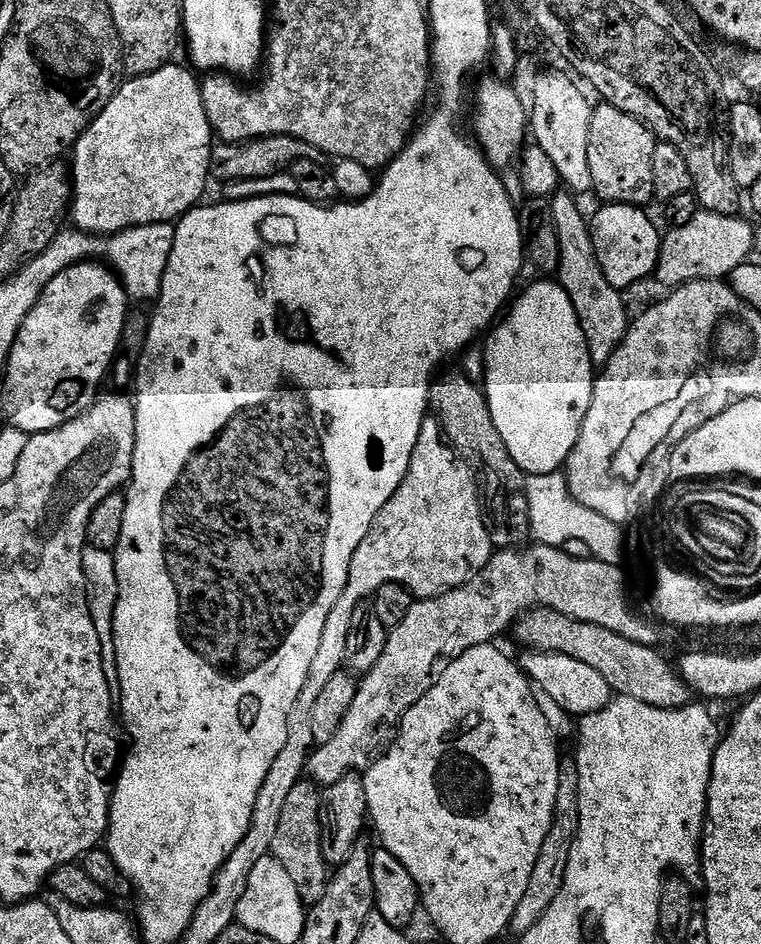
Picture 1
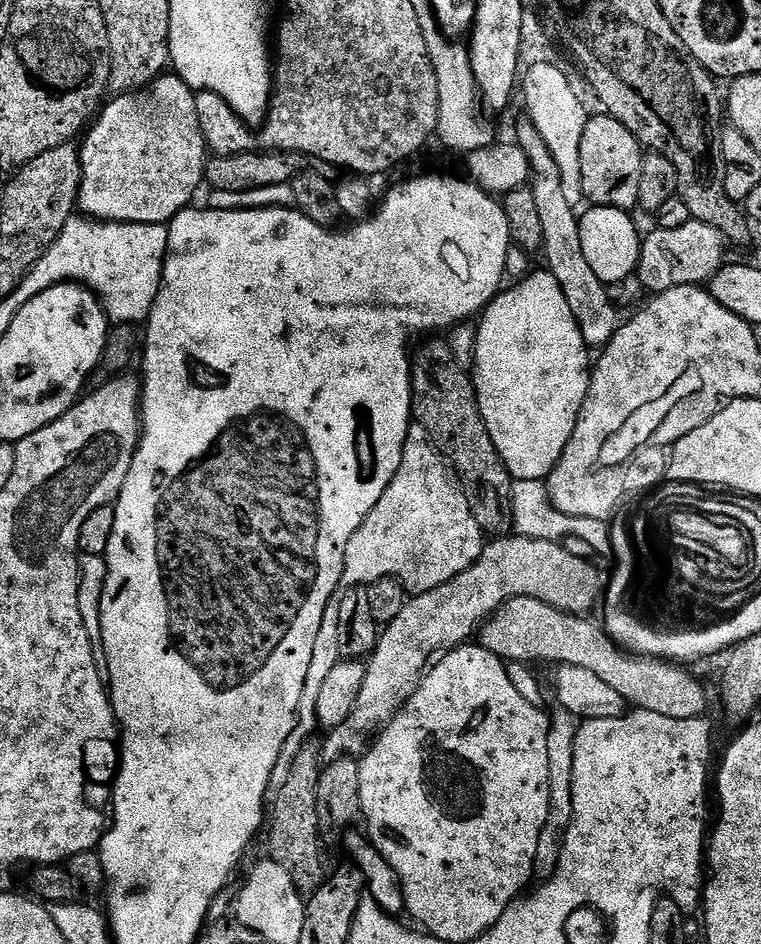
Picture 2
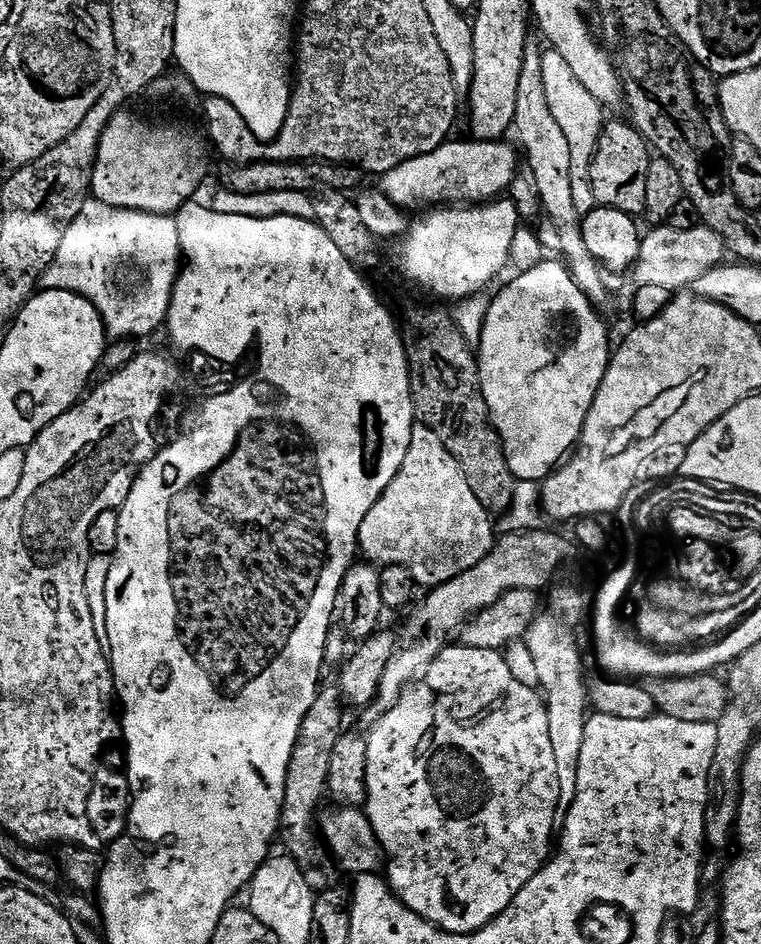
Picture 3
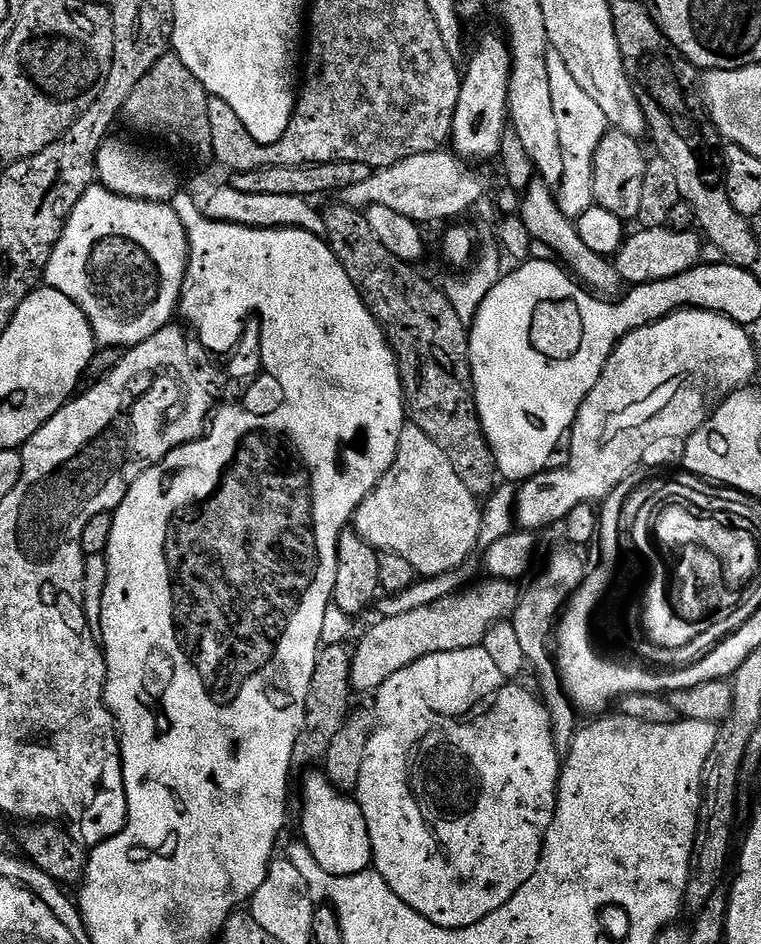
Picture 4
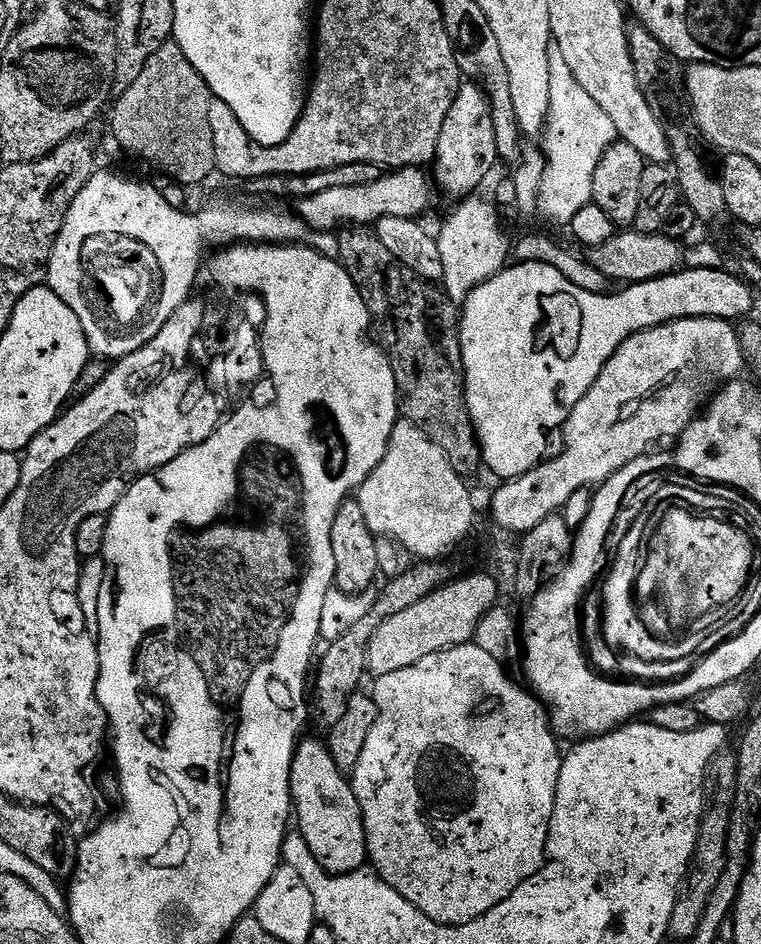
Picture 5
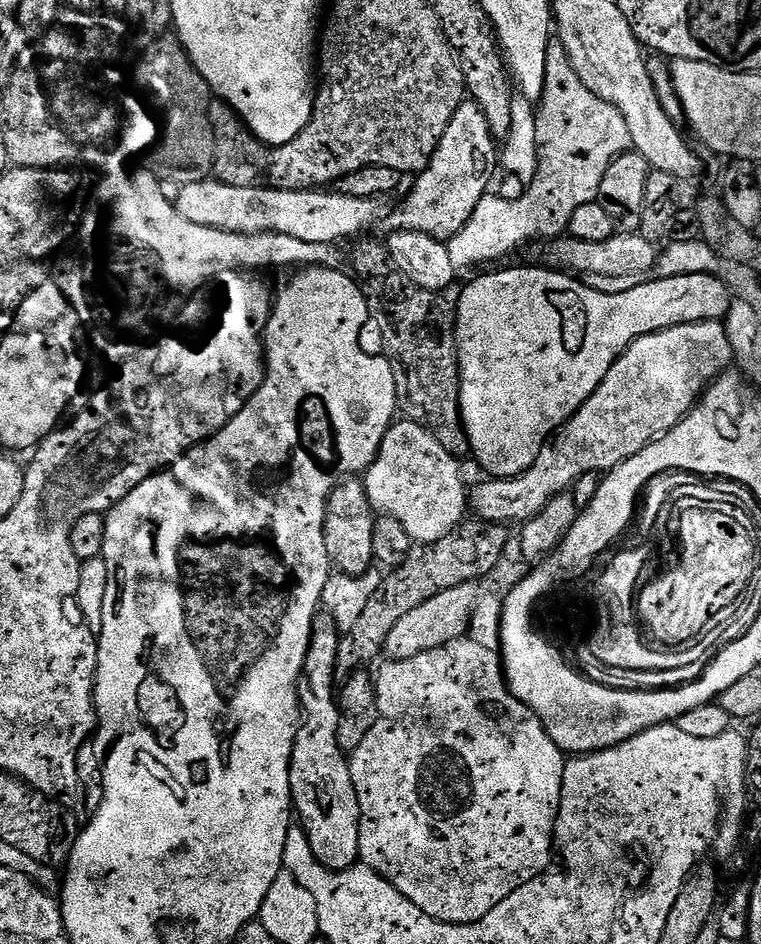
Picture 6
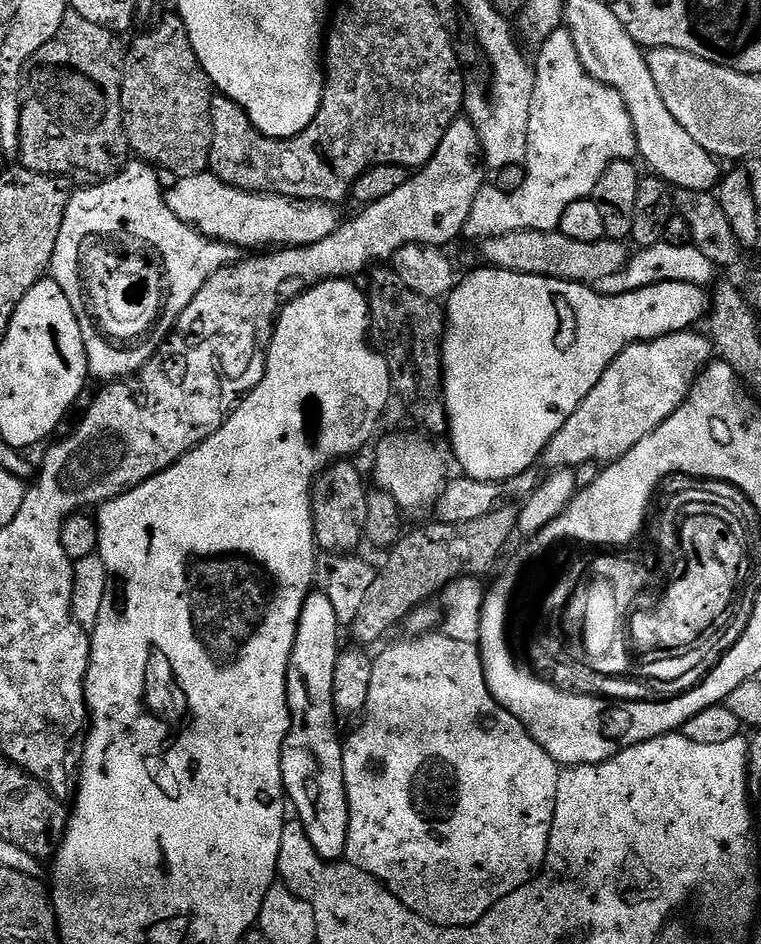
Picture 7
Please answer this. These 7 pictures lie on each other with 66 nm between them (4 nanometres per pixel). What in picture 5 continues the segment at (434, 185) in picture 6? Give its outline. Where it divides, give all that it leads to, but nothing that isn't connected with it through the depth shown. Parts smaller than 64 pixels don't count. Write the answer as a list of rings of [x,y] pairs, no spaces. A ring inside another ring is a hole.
[[[475,82],[461,83],[454,98],[454,106],[450,106],[450,114],[446,114],[446,126],[442,126],[442,138],[438,138],[438,150],[434,161],[435,183],[439,187],[441,184],[446,191],[460,196],[456,198],[468,198],[491,174],[495,164],[498,164],[498,157],[494,138],[494,118],[487,91]]]

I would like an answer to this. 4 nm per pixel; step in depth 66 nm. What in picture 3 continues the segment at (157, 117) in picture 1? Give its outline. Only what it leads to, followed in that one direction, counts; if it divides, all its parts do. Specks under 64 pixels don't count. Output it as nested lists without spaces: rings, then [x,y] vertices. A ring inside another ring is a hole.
[[[121,110],[112,117],[100,139],[90,192],[95,199],[115,208],[172,216],[191,201],[188,199],[207,172],[208,156],[198,137],[168,124],[151,124]]]

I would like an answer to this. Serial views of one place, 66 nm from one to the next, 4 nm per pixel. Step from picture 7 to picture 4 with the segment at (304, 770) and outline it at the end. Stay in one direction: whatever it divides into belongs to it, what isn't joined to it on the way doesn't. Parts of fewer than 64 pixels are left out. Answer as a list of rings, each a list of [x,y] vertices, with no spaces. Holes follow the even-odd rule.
[[[312,770],[304,780],[304,805],[300,808],[300,832],[302,843],[314,854],[314,862],[331,876],[353,876],[373,867],[370,830],[366,830],[366,818],[349,793],[340,792],[329,782],[323,771]]]

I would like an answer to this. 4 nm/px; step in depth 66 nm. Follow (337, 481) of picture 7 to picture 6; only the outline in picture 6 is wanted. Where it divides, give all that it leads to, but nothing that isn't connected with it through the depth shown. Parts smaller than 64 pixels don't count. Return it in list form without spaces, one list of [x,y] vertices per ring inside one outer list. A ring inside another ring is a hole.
[[[344,478],[337,483],[328,495],[328,505],[324,511],[324,537],[329,565],[337,573],[361,576],[374,564],[374,522],[377,513],[372,510],[372,503],[363,483],[356,478]]]

